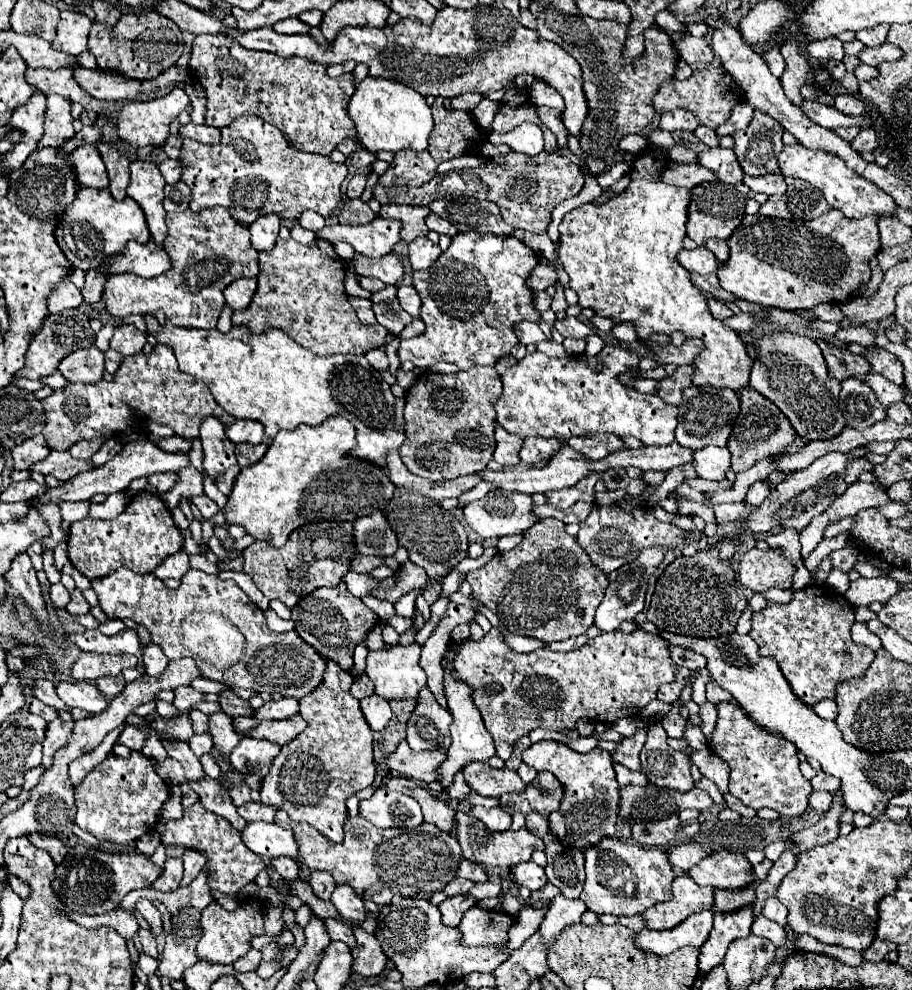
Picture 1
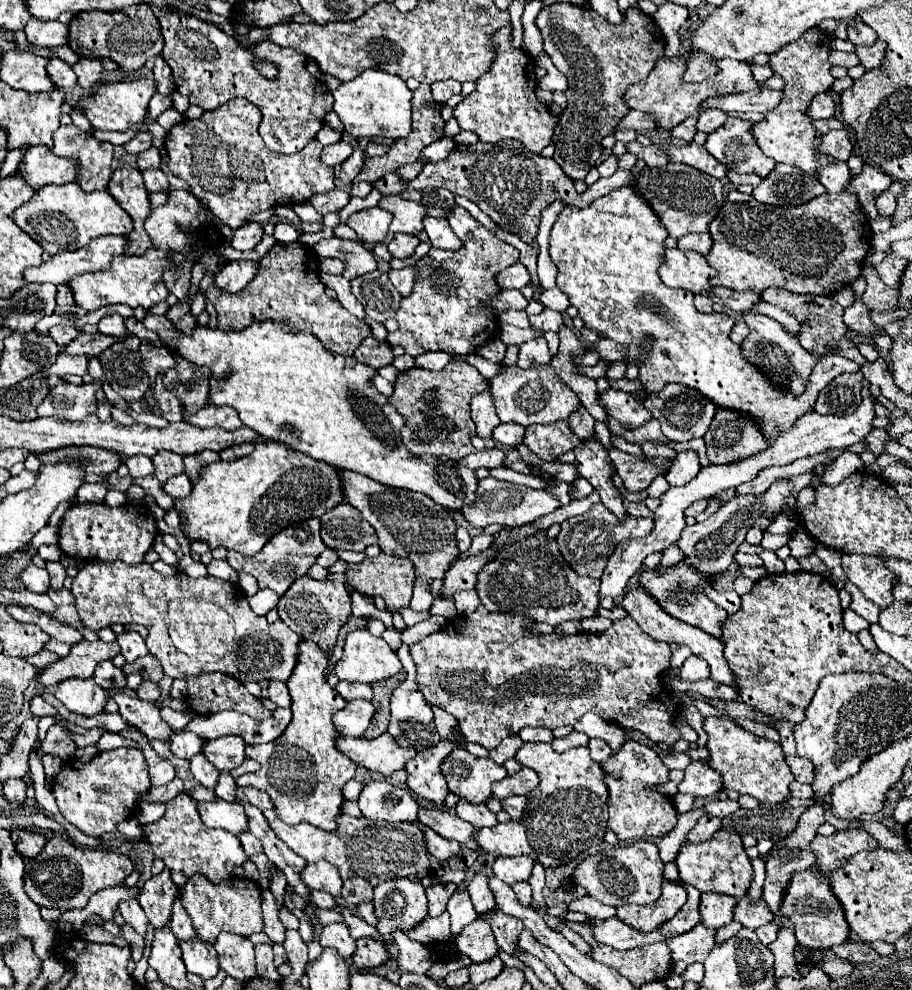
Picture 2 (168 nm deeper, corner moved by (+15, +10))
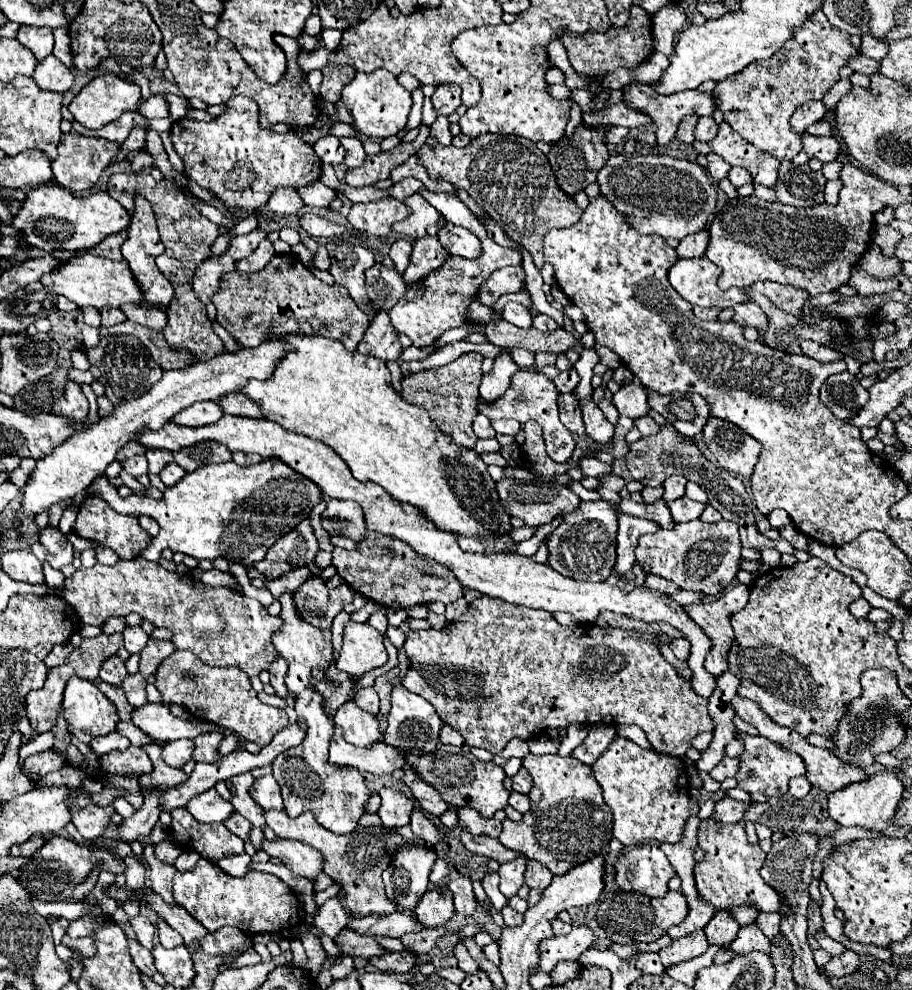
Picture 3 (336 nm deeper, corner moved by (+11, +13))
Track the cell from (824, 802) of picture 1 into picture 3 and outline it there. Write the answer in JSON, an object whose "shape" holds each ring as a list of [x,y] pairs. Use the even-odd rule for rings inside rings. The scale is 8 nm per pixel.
{"shape":[[[794,777],[792,781],[790,781],[790,793],[794,795],[794,797],[804,797],[804,795],[808,795],[808,791],[812,789],[812,785],[810,785],[810,781],[806,779],[806,777]]]}

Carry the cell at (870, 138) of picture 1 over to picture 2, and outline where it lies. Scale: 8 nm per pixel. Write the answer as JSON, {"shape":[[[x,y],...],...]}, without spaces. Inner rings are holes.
{"shape":[[[832,130],[824,134],[824,144],[820,144],[820,152],[828,152],[828,156],[834,156],[836,160],[848,160],[852,154],[852,144],[848,138],[848,130]]]}

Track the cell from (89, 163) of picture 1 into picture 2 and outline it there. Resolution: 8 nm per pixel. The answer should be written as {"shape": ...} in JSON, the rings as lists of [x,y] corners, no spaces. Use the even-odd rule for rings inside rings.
{"shape":[[[32,146],[24,154],[18,170],[24,180],[34,186],[34,190],[40,190],[46,184],[76,182],[80,162],[76,158],[66,160],[62,156],[56,156],[48,146]]]}

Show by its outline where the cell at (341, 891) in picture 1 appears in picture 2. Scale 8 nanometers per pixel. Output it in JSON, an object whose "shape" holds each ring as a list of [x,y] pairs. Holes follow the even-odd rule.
{"shape":[[[328,862],[308,864],[302,872],[302,880],[310,890],[324,890],[334,898],[338,898],[342,892],[342,878],[334,864]]]}

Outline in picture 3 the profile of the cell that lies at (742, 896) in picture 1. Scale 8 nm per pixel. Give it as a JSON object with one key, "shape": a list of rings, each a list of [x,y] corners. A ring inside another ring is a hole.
{"shape":[[[718,911],[710,923],[704,927],[706,939],[710,945],[722,945],[722,947],[730,947],[730,943],[736,939],[738,935],[738,923],[732,919],[732,915],[728,911]]]}

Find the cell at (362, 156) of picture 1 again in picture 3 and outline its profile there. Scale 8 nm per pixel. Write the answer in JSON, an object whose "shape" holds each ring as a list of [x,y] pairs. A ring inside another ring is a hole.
{"shape":[[[334,135],[316,141],[314,143],[314,153],[320,157],[322,163],[336,165],[336,163],[344,161],[344,147],[340,145],[338,137],[334,137]]]}

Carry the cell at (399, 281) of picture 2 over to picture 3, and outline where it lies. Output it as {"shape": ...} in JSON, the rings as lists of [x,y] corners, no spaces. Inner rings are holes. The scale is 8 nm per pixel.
{"shape":[[[426,235],[422,239],[414,241],[414,249],[412,249],[412,257],[410,257],[410,265],[406,269],[406,273],[402,275],[404,281],[412,283],[418,281],[422,277],[426,277],[430,271],[438,269],[446,257],[450,253],[442,247],[442,243],[438,241],[438,237],[434,235]]]}

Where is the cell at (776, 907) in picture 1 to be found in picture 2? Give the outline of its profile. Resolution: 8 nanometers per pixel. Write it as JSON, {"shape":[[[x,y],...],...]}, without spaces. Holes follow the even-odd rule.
{"shape":[[[772,920],[770,924],[766,924],[766,926],[760,926],[758,930],[756,930],[756,934],[758,934],[758,938],[760,938],[760,942],[762,944],[770,944],[770,942],[774,942],[774,938],[776,938],[776,932],[778,932],[778,922],[776,920]]]}

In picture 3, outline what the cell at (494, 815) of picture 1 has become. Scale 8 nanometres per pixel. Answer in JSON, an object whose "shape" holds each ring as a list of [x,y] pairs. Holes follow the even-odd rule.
{"shape":[[[462,807],[458,809],[458,823],[462,829],[466,829],[472,835],[488,835],[488,837],[500,837],[502,823],[496,819],[484,819],[474,809]]]}

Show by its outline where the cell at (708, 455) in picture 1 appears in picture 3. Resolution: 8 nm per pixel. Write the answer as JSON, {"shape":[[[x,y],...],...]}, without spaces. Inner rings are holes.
{"shape":[[[672,475],[672,477],[668,477],[668,479],[664,481],[662,487],[664,487],[664,495],[662,495],[662,499],[664,499],[666,503],[670,503],[670,501],[680,499],[680,497],[686,495],[686,479],[680,477],[680,475]]]}

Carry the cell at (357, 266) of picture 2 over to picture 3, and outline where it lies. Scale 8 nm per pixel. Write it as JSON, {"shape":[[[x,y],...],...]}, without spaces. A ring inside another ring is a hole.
{"shape":[[[328,241],[326,249],[332,261],[328,273],[338,285],[348,289],[350,297],[356,303],[360,303],[366,297],[364,271],[374,265],[372,251],[362,245],[352,245],[344,241]]]}

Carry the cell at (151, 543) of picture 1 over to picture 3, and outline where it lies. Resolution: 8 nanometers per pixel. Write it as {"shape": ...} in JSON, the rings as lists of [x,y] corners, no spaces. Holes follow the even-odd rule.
{"shape":[[[88,495],[84,499],[84,503],[80,505],[80,511],[78,511],[78,517],[76,517],[76,525],[74,525],[74,533],[78,537],[84,537],[84,539],[92,539],[92,541],[98,541],[100,545],[104,547],[110,547],[114,549],[120,559],[134,559],[142,549],[146,549],[146,545],[152,541],[148,533],[144,533],[138,525],[138,519],[132,517],[132,515],[122,515],[118,511],[114,511],[104,499],[100,497],[94,497],[94,495]]]}

